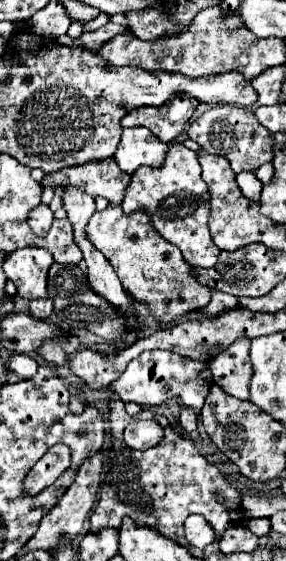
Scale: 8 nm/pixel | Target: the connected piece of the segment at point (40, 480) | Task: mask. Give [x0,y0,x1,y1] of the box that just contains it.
[23,444,71,496]

